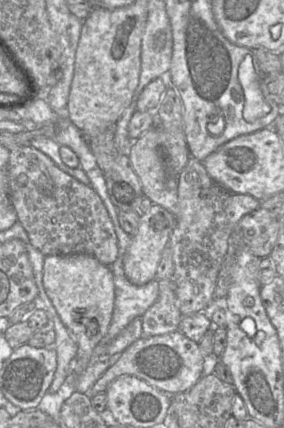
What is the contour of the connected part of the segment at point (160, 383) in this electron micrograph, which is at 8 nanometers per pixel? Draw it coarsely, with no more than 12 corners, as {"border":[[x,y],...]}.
{"border":[[180,331],[142,337],[85,394],[122,375],[162,392],[201,379],[206,358]]}

